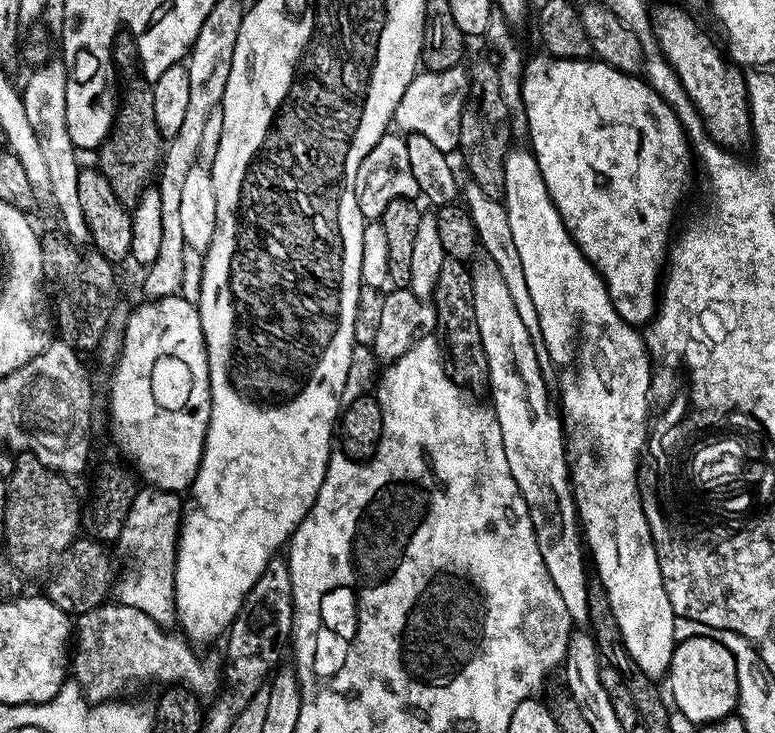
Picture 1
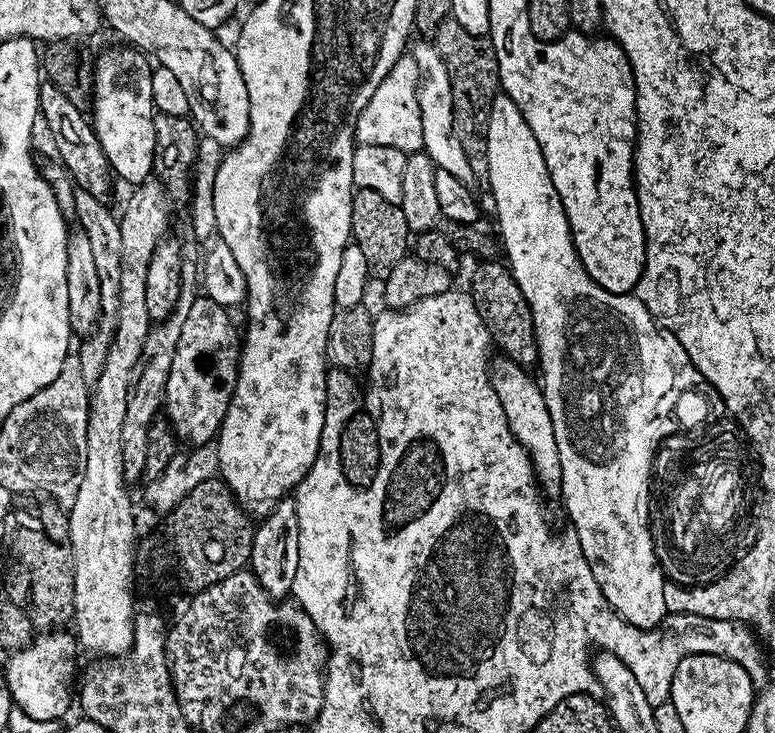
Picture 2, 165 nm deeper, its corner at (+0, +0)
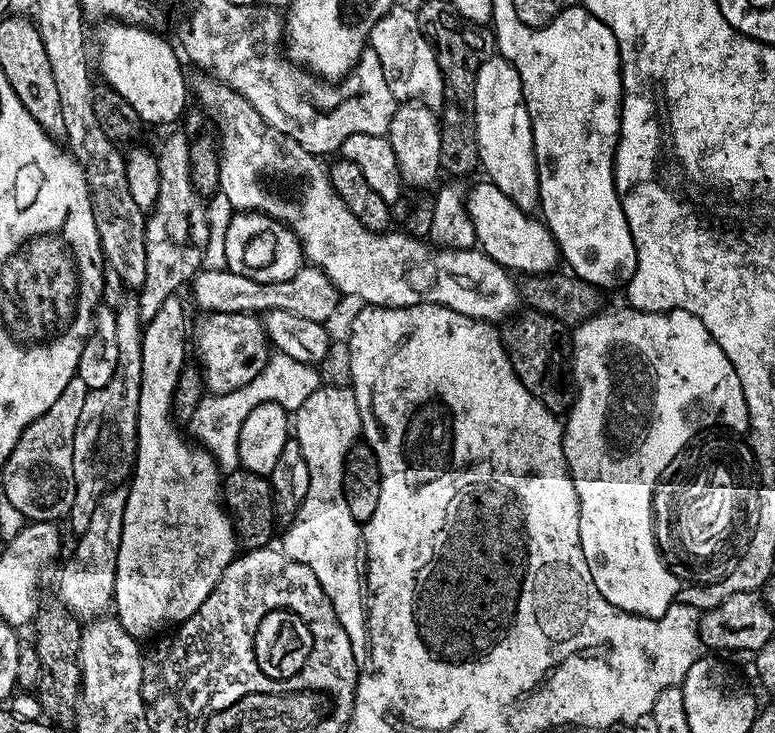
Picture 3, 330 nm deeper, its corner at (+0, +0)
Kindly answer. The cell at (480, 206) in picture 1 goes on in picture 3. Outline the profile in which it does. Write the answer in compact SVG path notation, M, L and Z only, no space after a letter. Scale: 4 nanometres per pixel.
M395 3L372 28L368 44L378 54L388 89L398 102L417 100L435 112L443 107L444 83L436 55L411 7Z

